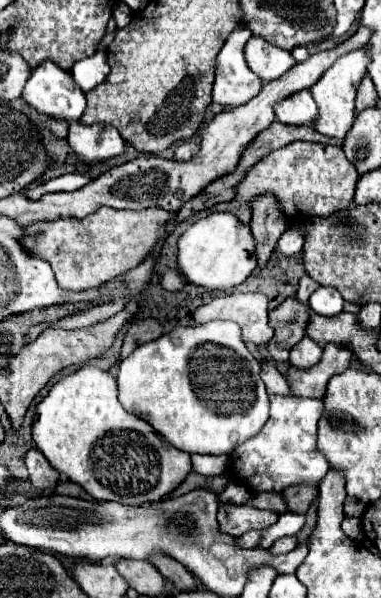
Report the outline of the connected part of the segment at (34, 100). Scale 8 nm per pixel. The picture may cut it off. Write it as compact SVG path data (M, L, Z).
M51 59L35 67L21 97L37 111L67 121L79 121L85 111L85 93L73 81L73 75Z

